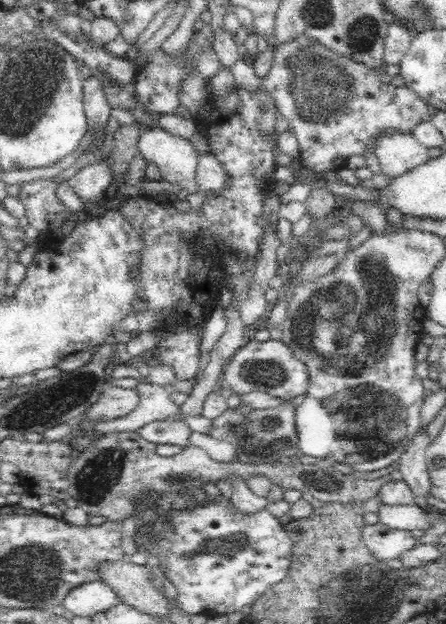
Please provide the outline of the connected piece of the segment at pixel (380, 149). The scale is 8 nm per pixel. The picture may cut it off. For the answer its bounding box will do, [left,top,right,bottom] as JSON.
[374,131,430,178]

